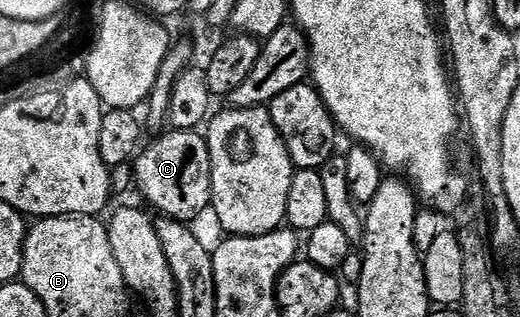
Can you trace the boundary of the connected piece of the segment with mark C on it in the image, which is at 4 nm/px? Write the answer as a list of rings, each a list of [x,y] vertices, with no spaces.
[[[168,130],[169,133],[165,134],[163,137],[155,140],[150,146],[149,144],[138,154],[137,158],[134,160],[134,184],[136,188],[140,189],[142,195],[155,207],[161,211],[160,214],[172,218],[179,222],[193,223],[197,217],[201,216],[205,211],[208,212],[210,205],[212,204],[213,197],[213,162],[211,161],[210,147],[208,140],[196,130]]]

